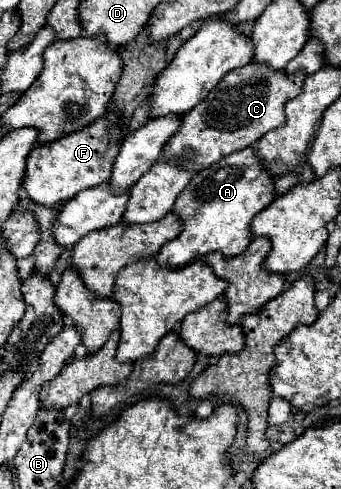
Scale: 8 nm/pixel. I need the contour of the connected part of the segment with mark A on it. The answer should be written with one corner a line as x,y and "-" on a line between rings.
254,147
236,151
220,159
208,169
202,169
176,199
174,213
180,215
184,231
176,239
162,245
162,249
158,251
158,263
162,267
182,267
212,251
220,251
224,253
224,257
244,253
244,249
252,241
252,219
262,209
266,209
274,199
274,179
268,177
268,173
264,173
264,165
256,161

